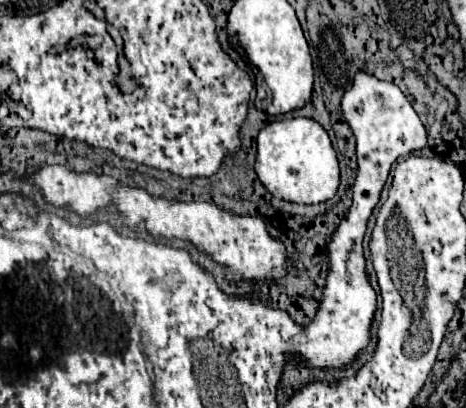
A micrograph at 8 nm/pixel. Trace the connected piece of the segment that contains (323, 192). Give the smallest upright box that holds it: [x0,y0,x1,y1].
[255,118,339,204]

